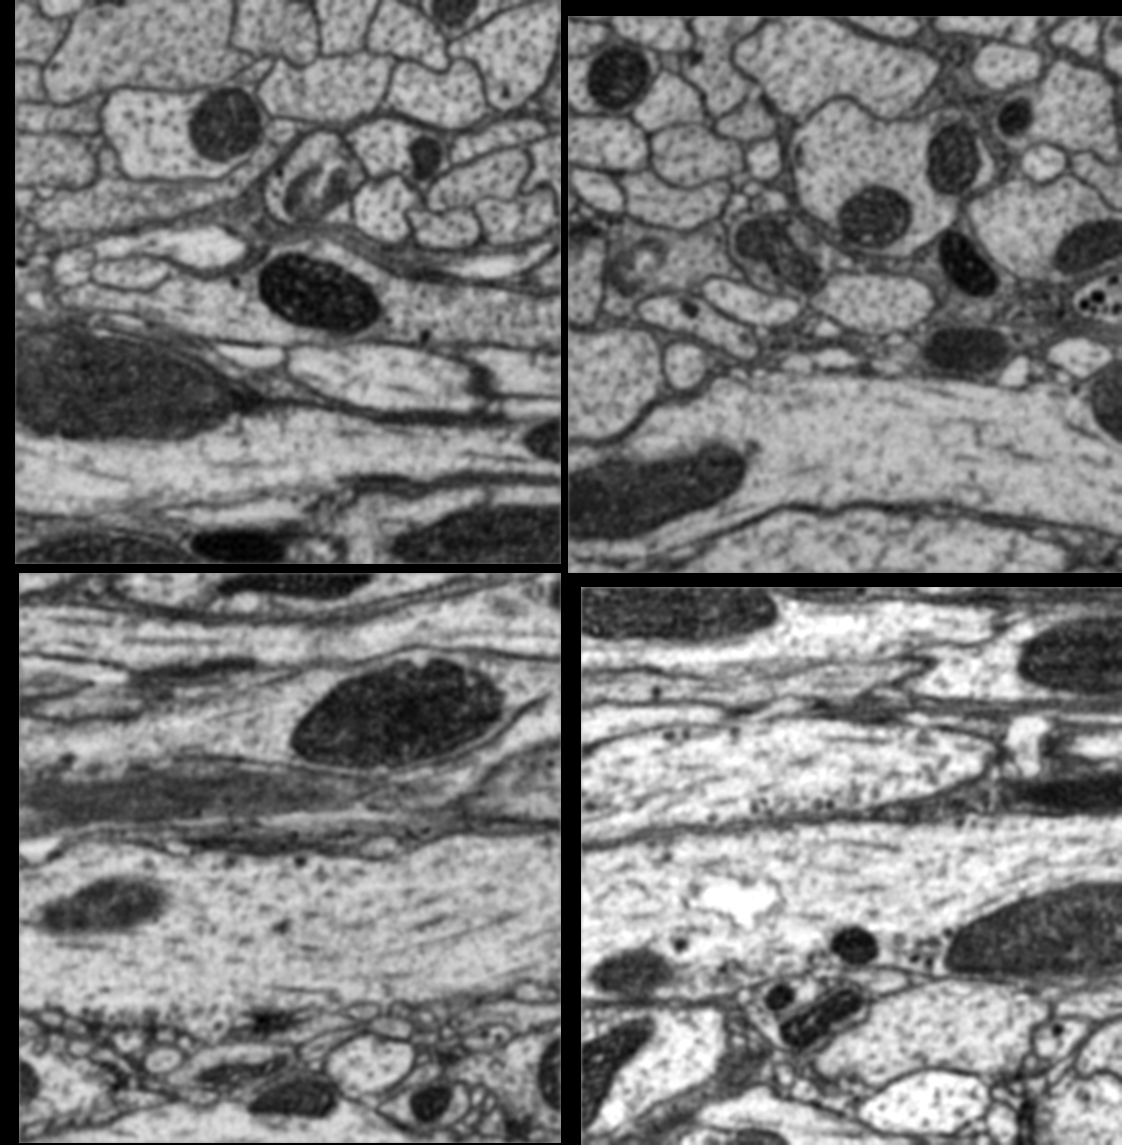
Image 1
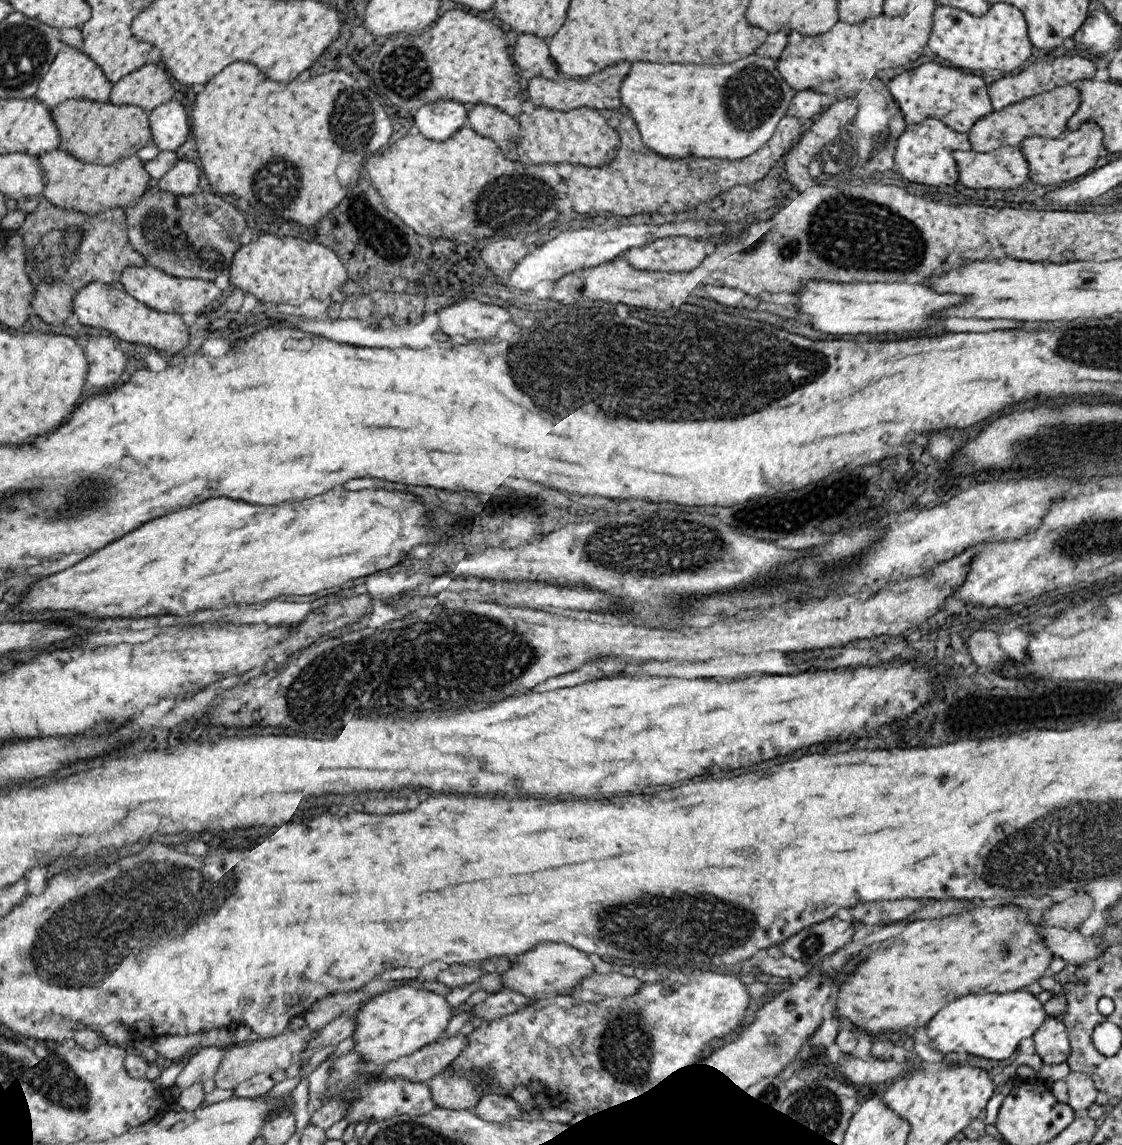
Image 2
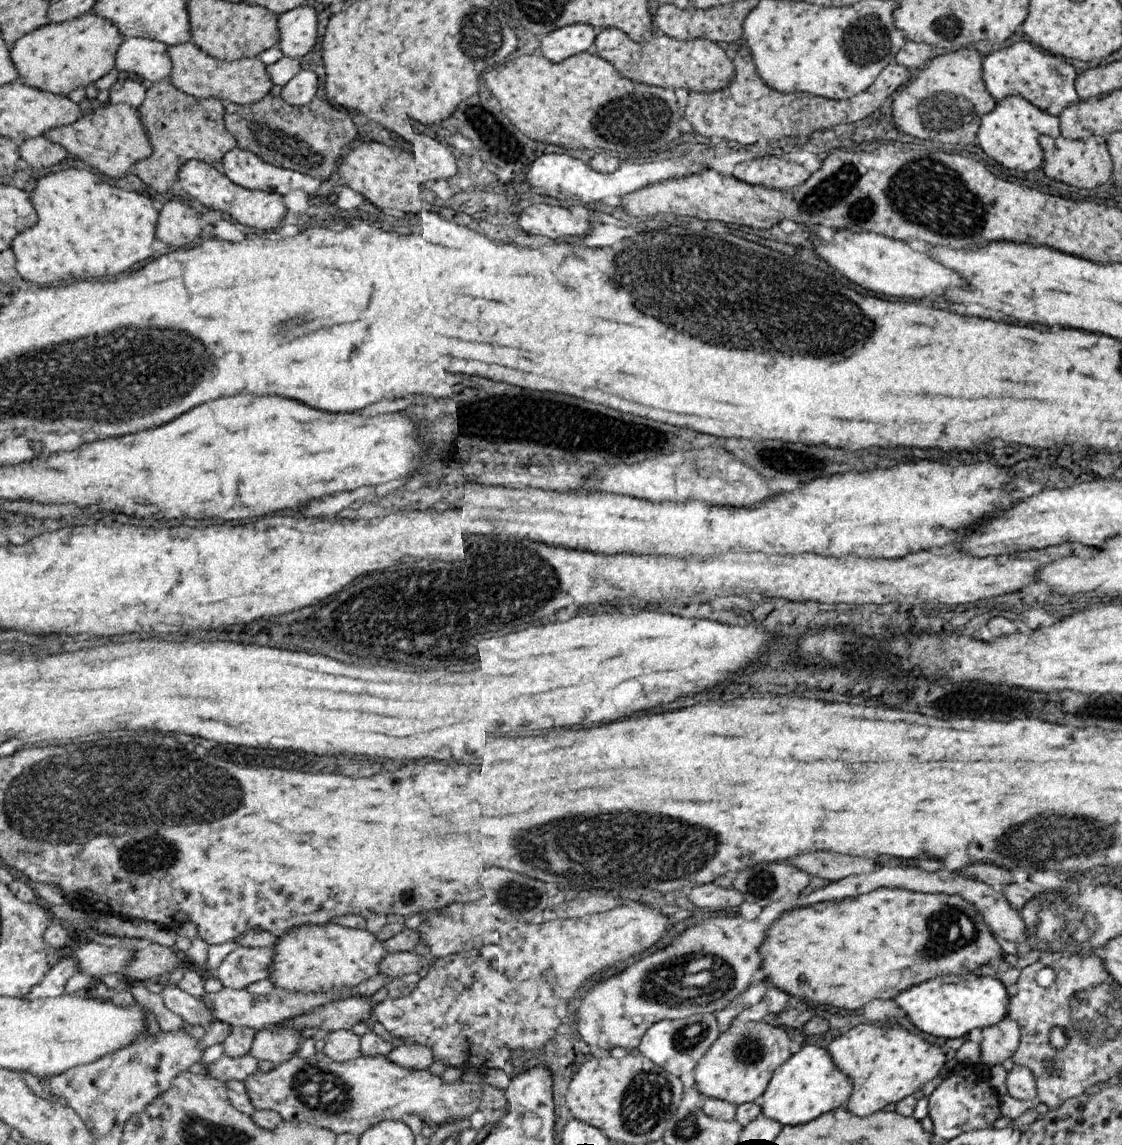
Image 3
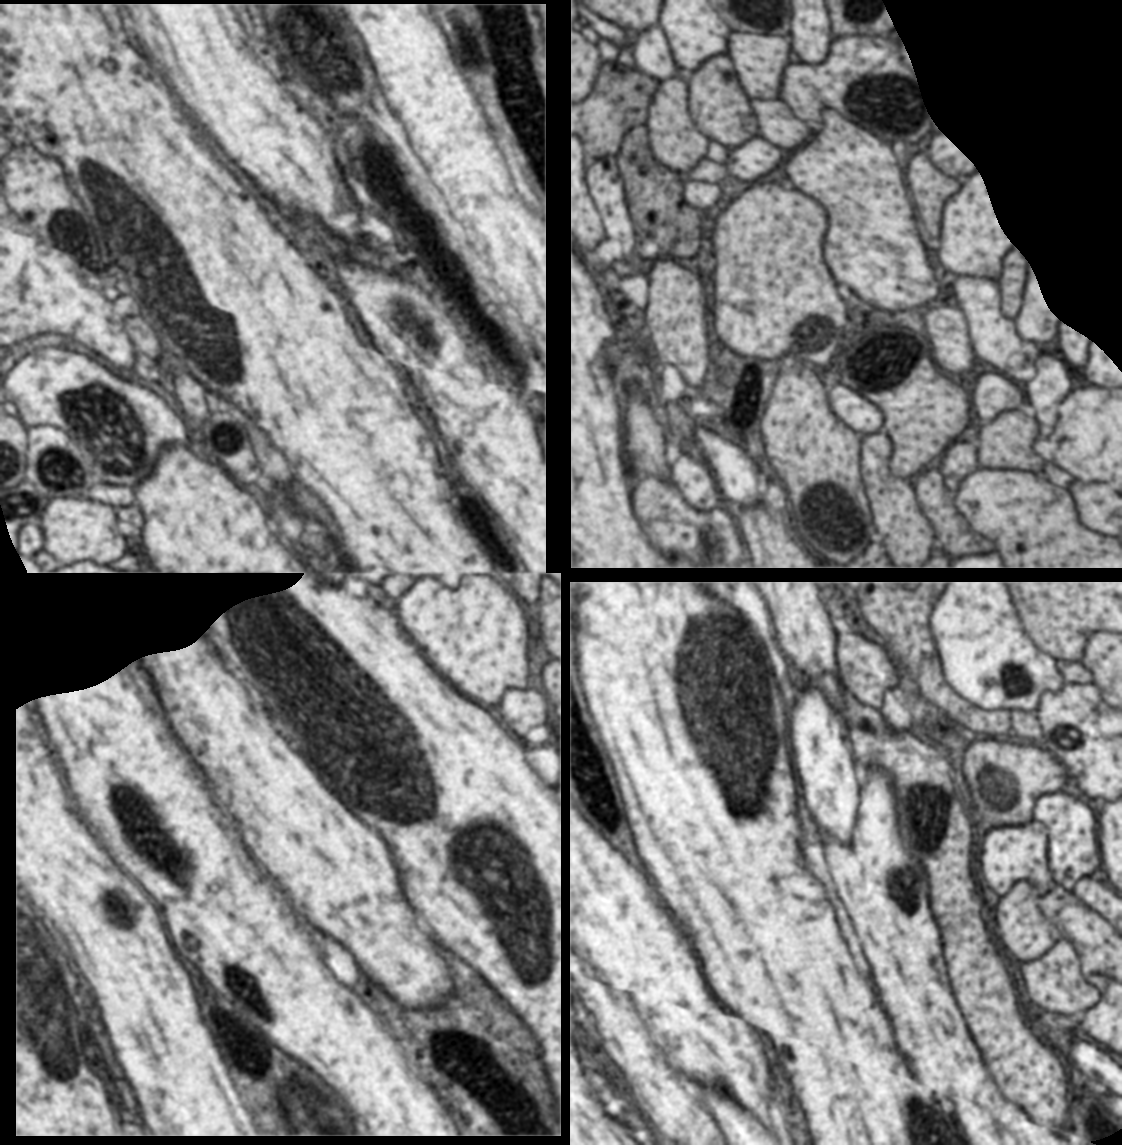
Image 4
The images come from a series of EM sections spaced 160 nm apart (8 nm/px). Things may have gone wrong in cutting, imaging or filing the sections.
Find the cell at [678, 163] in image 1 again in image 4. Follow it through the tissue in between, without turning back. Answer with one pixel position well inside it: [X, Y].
[719, 108]

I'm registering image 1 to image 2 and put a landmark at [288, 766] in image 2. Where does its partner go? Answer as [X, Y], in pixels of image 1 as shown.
[293, 792]

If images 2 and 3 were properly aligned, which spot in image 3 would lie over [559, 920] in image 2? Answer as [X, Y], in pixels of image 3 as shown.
[524, 846]

